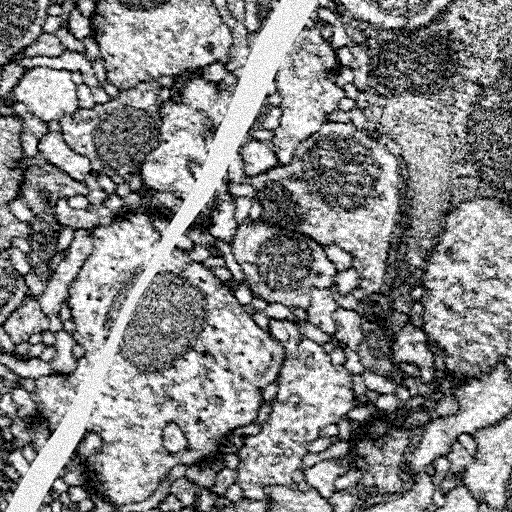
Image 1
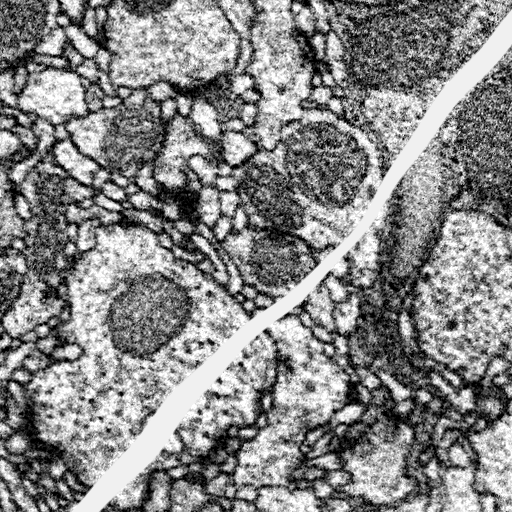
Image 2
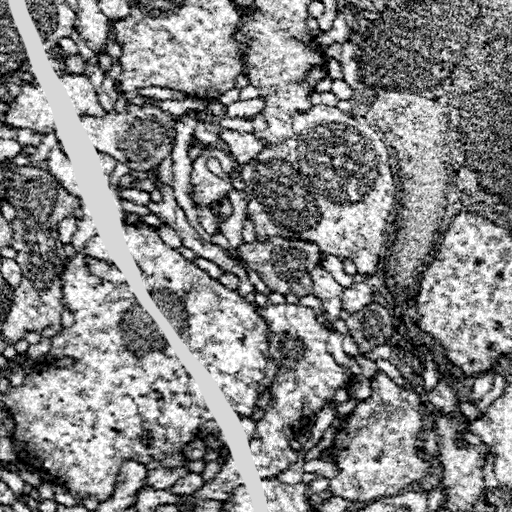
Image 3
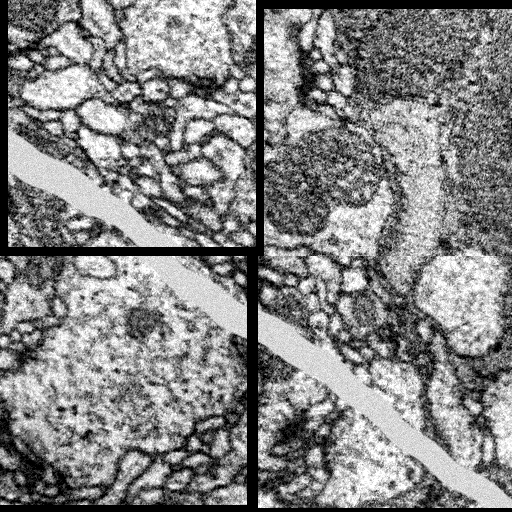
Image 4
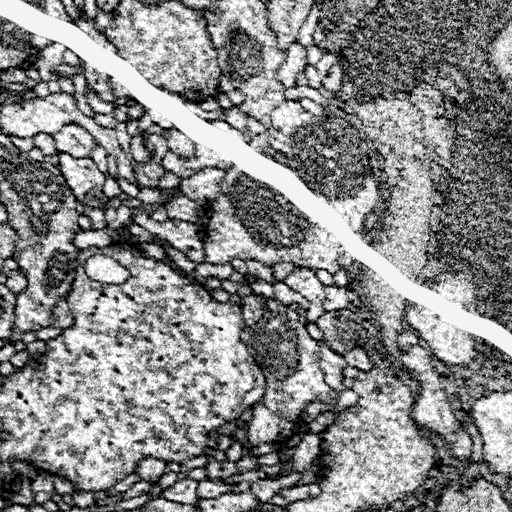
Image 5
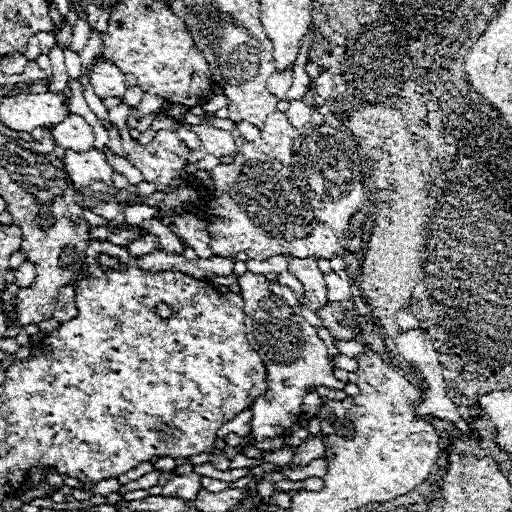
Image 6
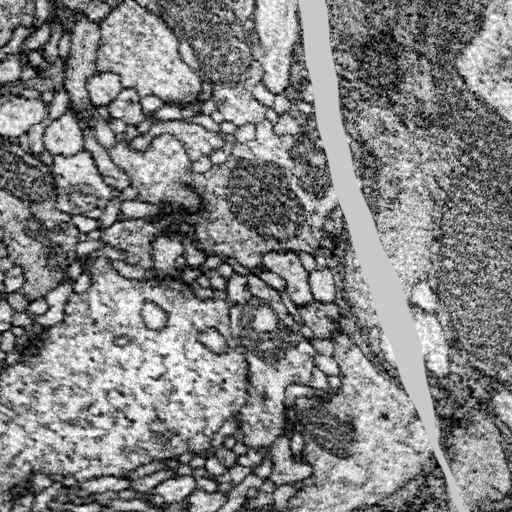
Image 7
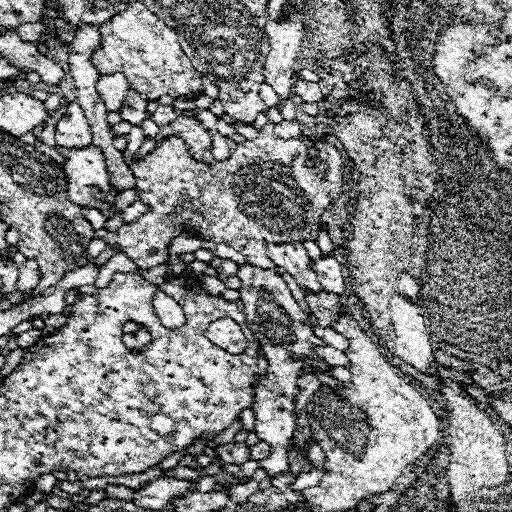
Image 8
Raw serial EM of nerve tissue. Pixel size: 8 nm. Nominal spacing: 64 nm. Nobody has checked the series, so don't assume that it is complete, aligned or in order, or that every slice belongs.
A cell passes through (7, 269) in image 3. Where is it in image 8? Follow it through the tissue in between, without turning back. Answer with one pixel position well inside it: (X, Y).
(30, 274)

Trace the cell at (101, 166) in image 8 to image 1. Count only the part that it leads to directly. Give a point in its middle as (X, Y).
(58, 154)

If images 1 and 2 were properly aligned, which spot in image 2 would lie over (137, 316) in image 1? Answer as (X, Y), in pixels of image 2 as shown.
(128, 310)

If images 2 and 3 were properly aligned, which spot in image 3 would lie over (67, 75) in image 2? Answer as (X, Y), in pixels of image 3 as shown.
(81, 77)

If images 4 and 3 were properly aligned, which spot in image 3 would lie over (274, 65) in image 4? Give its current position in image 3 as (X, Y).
(274, 56)

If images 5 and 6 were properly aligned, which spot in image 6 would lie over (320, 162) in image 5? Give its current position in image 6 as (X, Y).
(316, 168)

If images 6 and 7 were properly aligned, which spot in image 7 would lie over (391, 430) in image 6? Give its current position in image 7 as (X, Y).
(381, 433)

